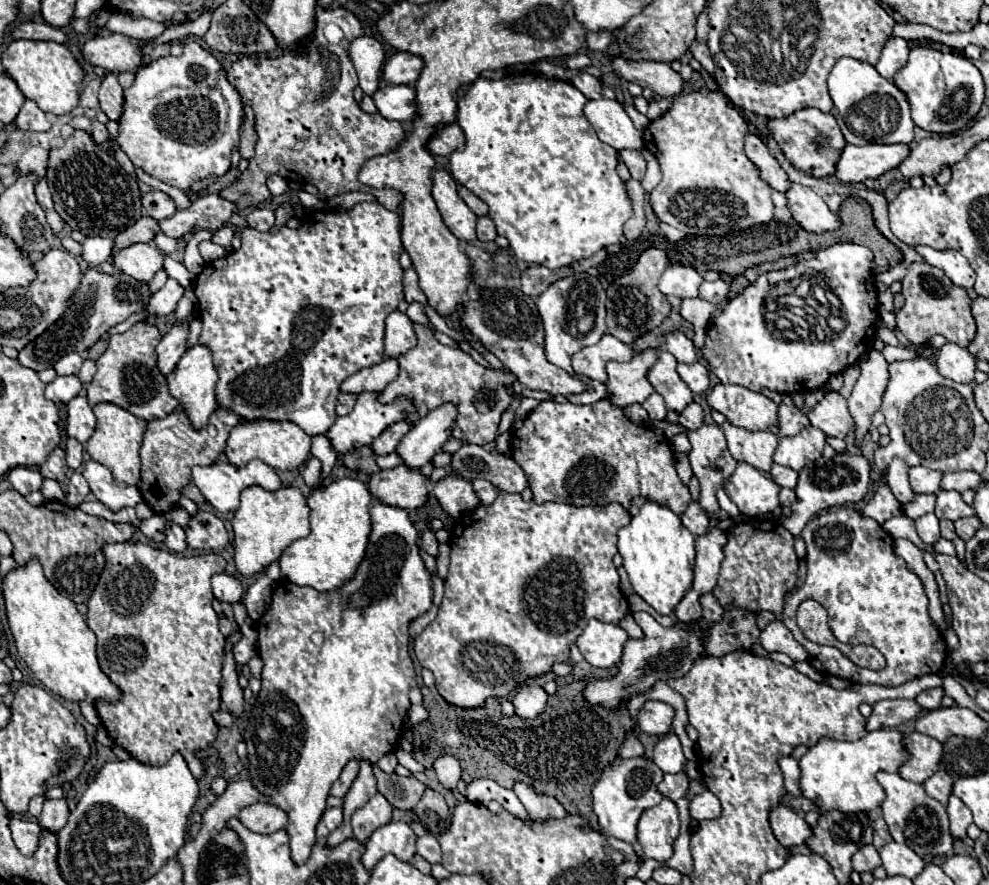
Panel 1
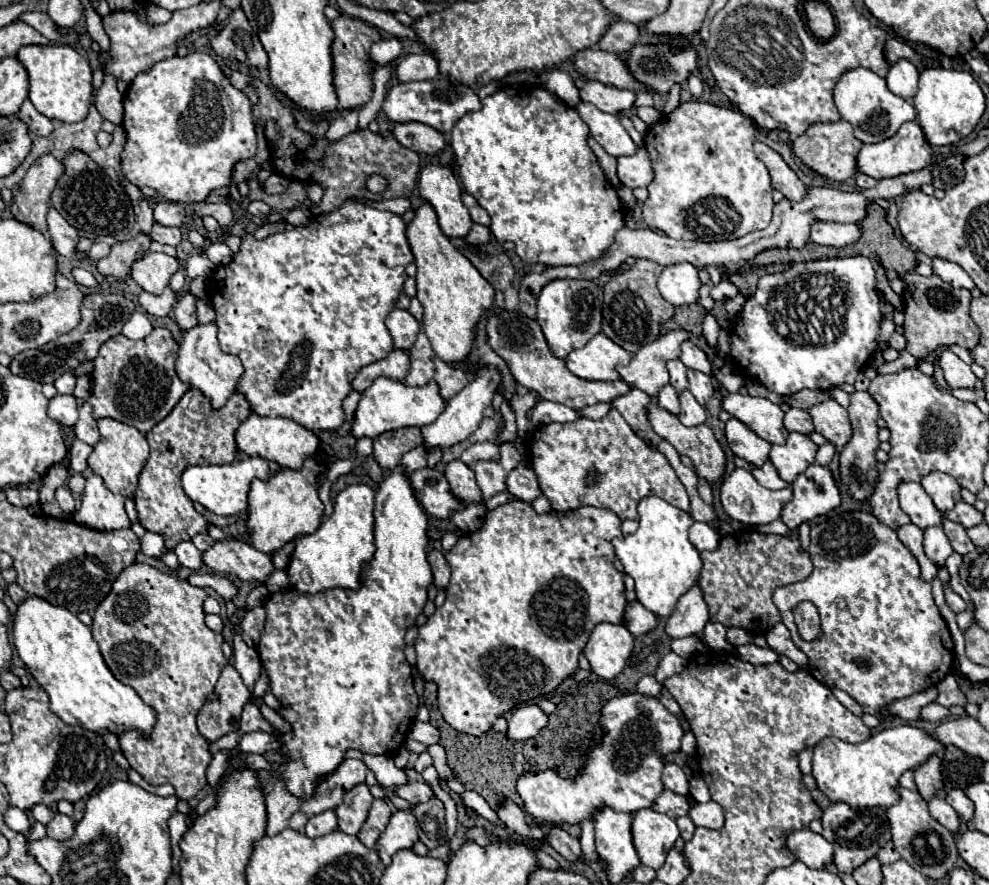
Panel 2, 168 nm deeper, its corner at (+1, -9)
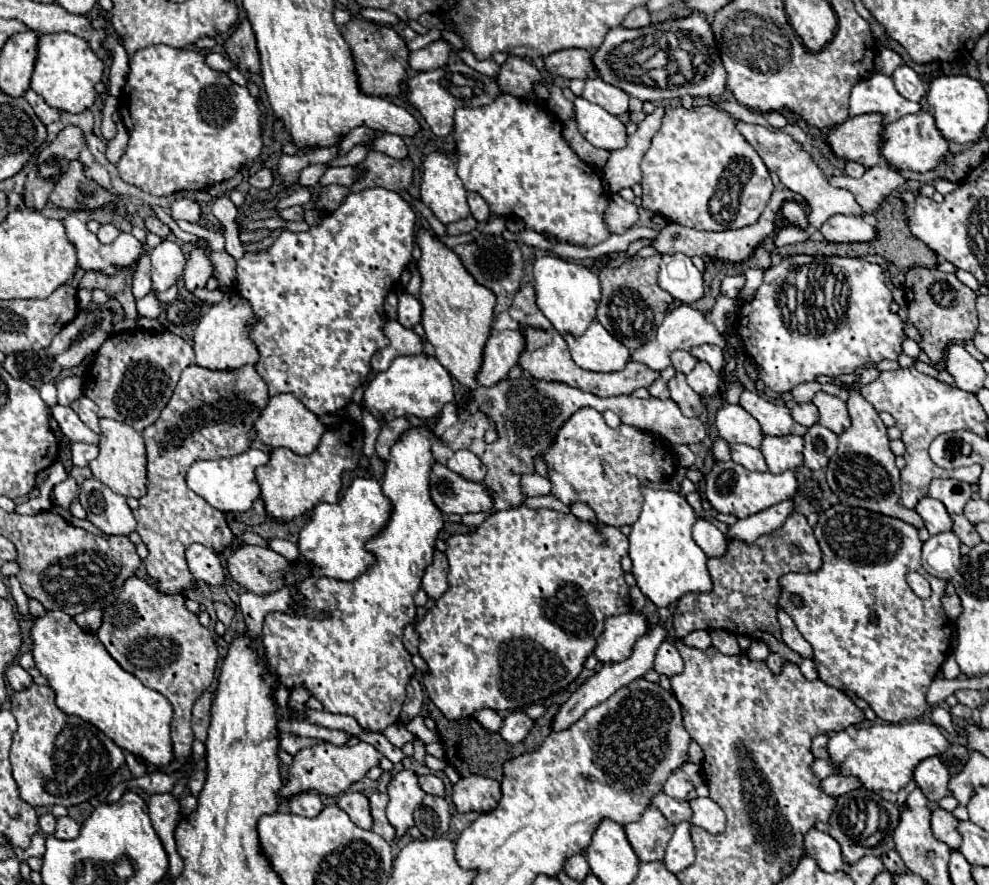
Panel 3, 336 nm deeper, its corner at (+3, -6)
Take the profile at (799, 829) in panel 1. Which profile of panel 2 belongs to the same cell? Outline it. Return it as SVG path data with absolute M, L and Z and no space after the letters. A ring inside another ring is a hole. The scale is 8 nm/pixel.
M800 829L800 831L790 833L784 845L792 851L792 855L798 861L806 863L812 869L822 869L824 865L828 865L834 853L832 845L822 835L810 829Z

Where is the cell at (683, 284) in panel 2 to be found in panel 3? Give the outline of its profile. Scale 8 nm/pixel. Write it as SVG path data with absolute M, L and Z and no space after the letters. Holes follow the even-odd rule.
M664 254L658 272L658 284L680 302L696 302L704 294L702 272L684 254Z

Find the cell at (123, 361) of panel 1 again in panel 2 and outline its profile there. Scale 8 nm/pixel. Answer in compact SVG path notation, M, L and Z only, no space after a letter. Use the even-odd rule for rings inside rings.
M152 329L144 339L132 341L124 335L116 335L104 343L98 357L94 359L92 371L92 395L88 403L94 407L94 419L112 417L126 425L148 433L160 423L188 391L188 385L180 383L174 361L178 355L178 343L172 339L168 329Z

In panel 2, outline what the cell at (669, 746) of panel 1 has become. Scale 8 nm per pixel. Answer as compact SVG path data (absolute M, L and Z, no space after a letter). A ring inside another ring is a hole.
M664 763L664 771L662 771L662 783L666 789L686 795L688 793L688 779L682 771L682 767L678 767L676 763Z

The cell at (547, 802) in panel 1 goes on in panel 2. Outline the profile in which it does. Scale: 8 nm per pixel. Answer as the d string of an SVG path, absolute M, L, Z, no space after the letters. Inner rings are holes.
M550 827L548 829L548 841L550 845L562 855L566 857L568 861L576 861L578 855L582 855L582 849L580 849L580 841L570 837L564 829L560 827Z

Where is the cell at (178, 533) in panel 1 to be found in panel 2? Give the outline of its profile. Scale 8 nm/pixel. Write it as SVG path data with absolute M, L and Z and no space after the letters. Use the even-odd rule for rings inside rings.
M182 541L182 543L178 543L178 545L174 547L174 553L176 553L180 565L184 565L184 567L188 567L188 569L192 569L192 571L196 571L196 569L202 567L202 555L200 555L200 551L194 547L192 541Z

